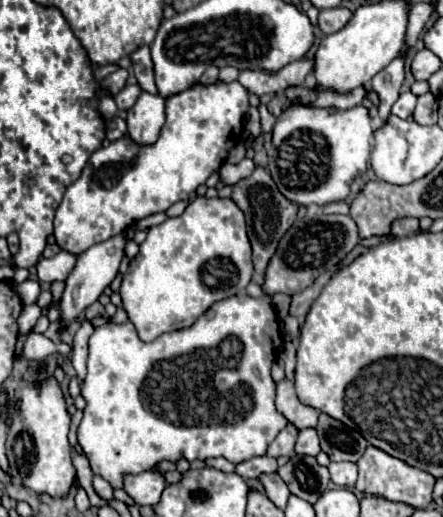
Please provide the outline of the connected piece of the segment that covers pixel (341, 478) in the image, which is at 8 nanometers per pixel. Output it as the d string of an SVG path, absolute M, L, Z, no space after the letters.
M330 462L328 466L332 482L340 488L354 488L356 476L358 476L358 468L354 462Z

